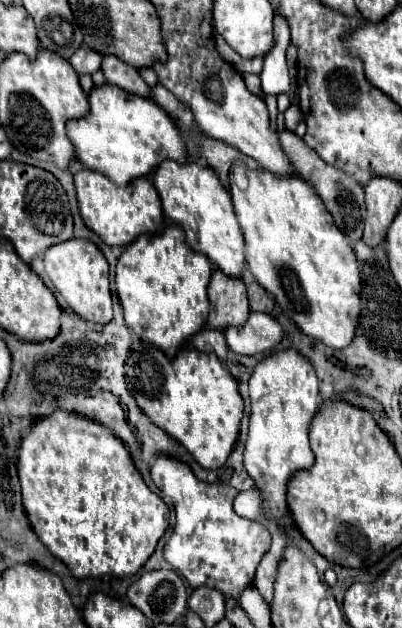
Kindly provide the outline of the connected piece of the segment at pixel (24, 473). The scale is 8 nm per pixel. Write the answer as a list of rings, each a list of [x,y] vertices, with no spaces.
[[[54,411],[48,417],[36,419],[30,435],[22,439],[18,449],[18,477],[32,529],[50,553],[62,559],[78,579],[106,573],[118,577],[138,573],[168,527],[168,505],[144,483],[122,439],[114,437],[108,427],[82,415]]]

